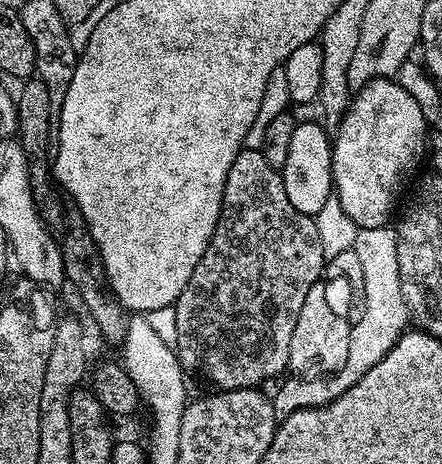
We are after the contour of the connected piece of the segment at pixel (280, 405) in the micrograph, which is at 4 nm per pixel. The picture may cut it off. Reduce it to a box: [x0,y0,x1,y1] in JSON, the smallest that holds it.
[272,226,410,417]

